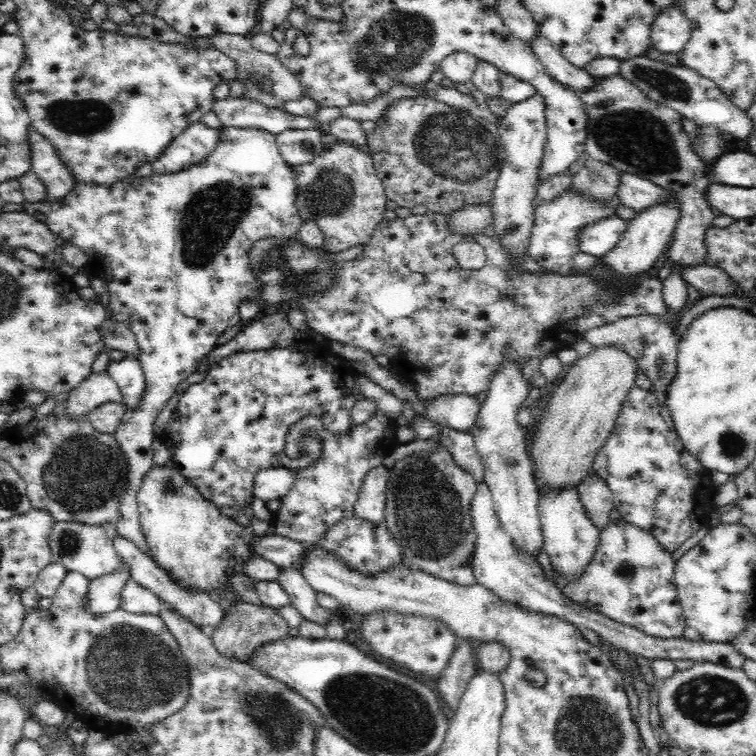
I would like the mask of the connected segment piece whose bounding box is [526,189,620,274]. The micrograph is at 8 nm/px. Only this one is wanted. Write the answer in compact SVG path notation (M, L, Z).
M572 189L566 190L557 199L536 204L535 212L532 214L532 230L528 238L527 254L545 270L558 274L572 273L574 269L569 262L572 262L572 257L579 252L576 236L579 235L580 228L614 215L618 204L620 199L616 196L607 203L598 203L598 201L588 200L583 192L572 191Z

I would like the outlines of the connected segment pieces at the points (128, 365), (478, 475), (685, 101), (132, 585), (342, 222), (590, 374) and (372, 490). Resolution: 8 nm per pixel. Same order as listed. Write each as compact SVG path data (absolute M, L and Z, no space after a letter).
M130 356L120 361L109 360L106 369L107 374L122 390L125 408L134 408L145 388L145 377L141 364L136 358Z
M441 427L438 441L444 447L448 447L448 451L458 466L468 470L476 482L483 482L482 461L476 447L476 441L470 432L465 433L448 427Z
M638 55L623 60L619 73L660 106L678 112L682 117L695 122L697 126L712 128L726 133L732 139L743 141L748 140L753 133L753 124L746 112L726 98L726 95L709 78L695 70L681 64L664 64L657 60L650 60L644 55Z
M129 578L122 590L118 608L130 613L158 615L161 606L160 599L156 597L156 594L140 586L134 579Z
M332 144L309 163L294 165L297 188L295 205L300 218L313 220L323 233L323 248L327 252L342 252L358 244L365 245L375 233L377 224L386 220L387 196L383 182L376 175L374 161L370 154L358 147Z
M597 348L590 356L581 358L567 370L564 381L542 408L542 414L538 420L540 426L536 426L534 430L530 457L534 465L532 475L536 478L538 488L540 481L542 481L542 487L552 487L552 489L578 488L582 482L586 481L594 458L604 447L612 428L615 427L615 420L624 400L627 400L629 391L635 386L638 365L634 359L619 348Z
M382 465L366 472L354 506L354 516L374 524L385 522L384 490L386 490L386 482L388 482L388 469Z

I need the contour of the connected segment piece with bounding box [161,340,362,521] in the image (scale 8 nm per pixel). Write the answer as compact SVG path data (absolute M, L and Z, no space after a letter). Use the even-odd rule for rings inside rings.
M303 341L295 344L289 348L272 348L271 350L256 350L248 352L238 352L220 360L209 366L208 378L202 380L200 384L192 384L182 395L180 395L177 401L176 408L171 415L171 421L168 423L167 429L161 435L162 447L170 454L170 461L172 462L174 471L178 475L184 477L192 486L196 487L196 490L200 491L200 495L204 496L204 499L212 501L216 504L216 507L220 509L220 512L230 517L233 521L238 516L244 514L243 508L245 506L251 507L252 499L254 496L254 483L255 476L262 469L276 468L278 466L284 466L292 470L300 468L300 463L295 463L290 458L286 457L285 450L285 438L287 436L288 428L290 424L295 424L300 416L317 416L323 420L325 428L331 431L333 434L342 434L342 432L348 432L353 425L350 420L350 412L352 404L355 404L356 400L360 400L359 388L357 388L356 378L360 376L352 366L351 361L346 361L340 358L340 356L334 354L332 350L325 345L324 342L319 341Z

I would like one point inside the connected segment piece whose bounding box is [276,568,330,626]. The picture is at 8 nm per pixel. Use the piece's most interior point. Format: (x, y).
(300, 595)

